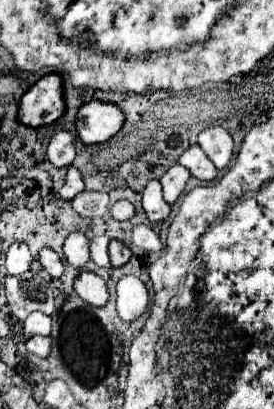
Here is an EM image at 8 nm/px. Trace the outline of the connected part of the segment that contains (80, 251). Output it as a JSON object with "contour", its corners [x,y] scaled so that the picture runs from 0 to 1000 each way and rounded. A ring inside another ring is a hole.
{"contour":[[[259,570],[230,599],[245,643],[274,658],[296,658],[325,638],[325,589],[303,570]]]}

